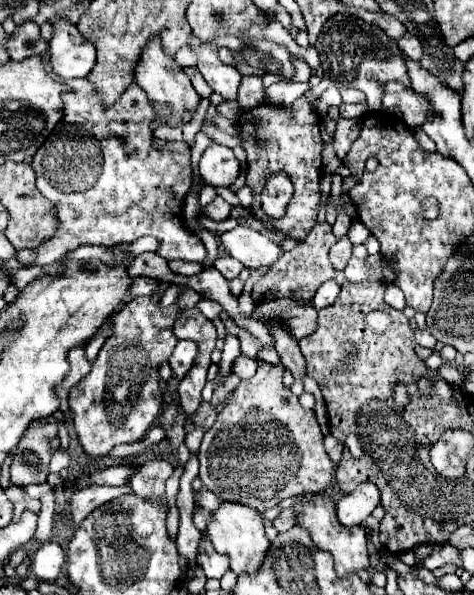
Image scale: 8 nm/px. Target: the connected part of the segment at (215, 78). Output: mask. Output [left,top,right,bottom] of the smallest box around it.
[188,34,249,100]

